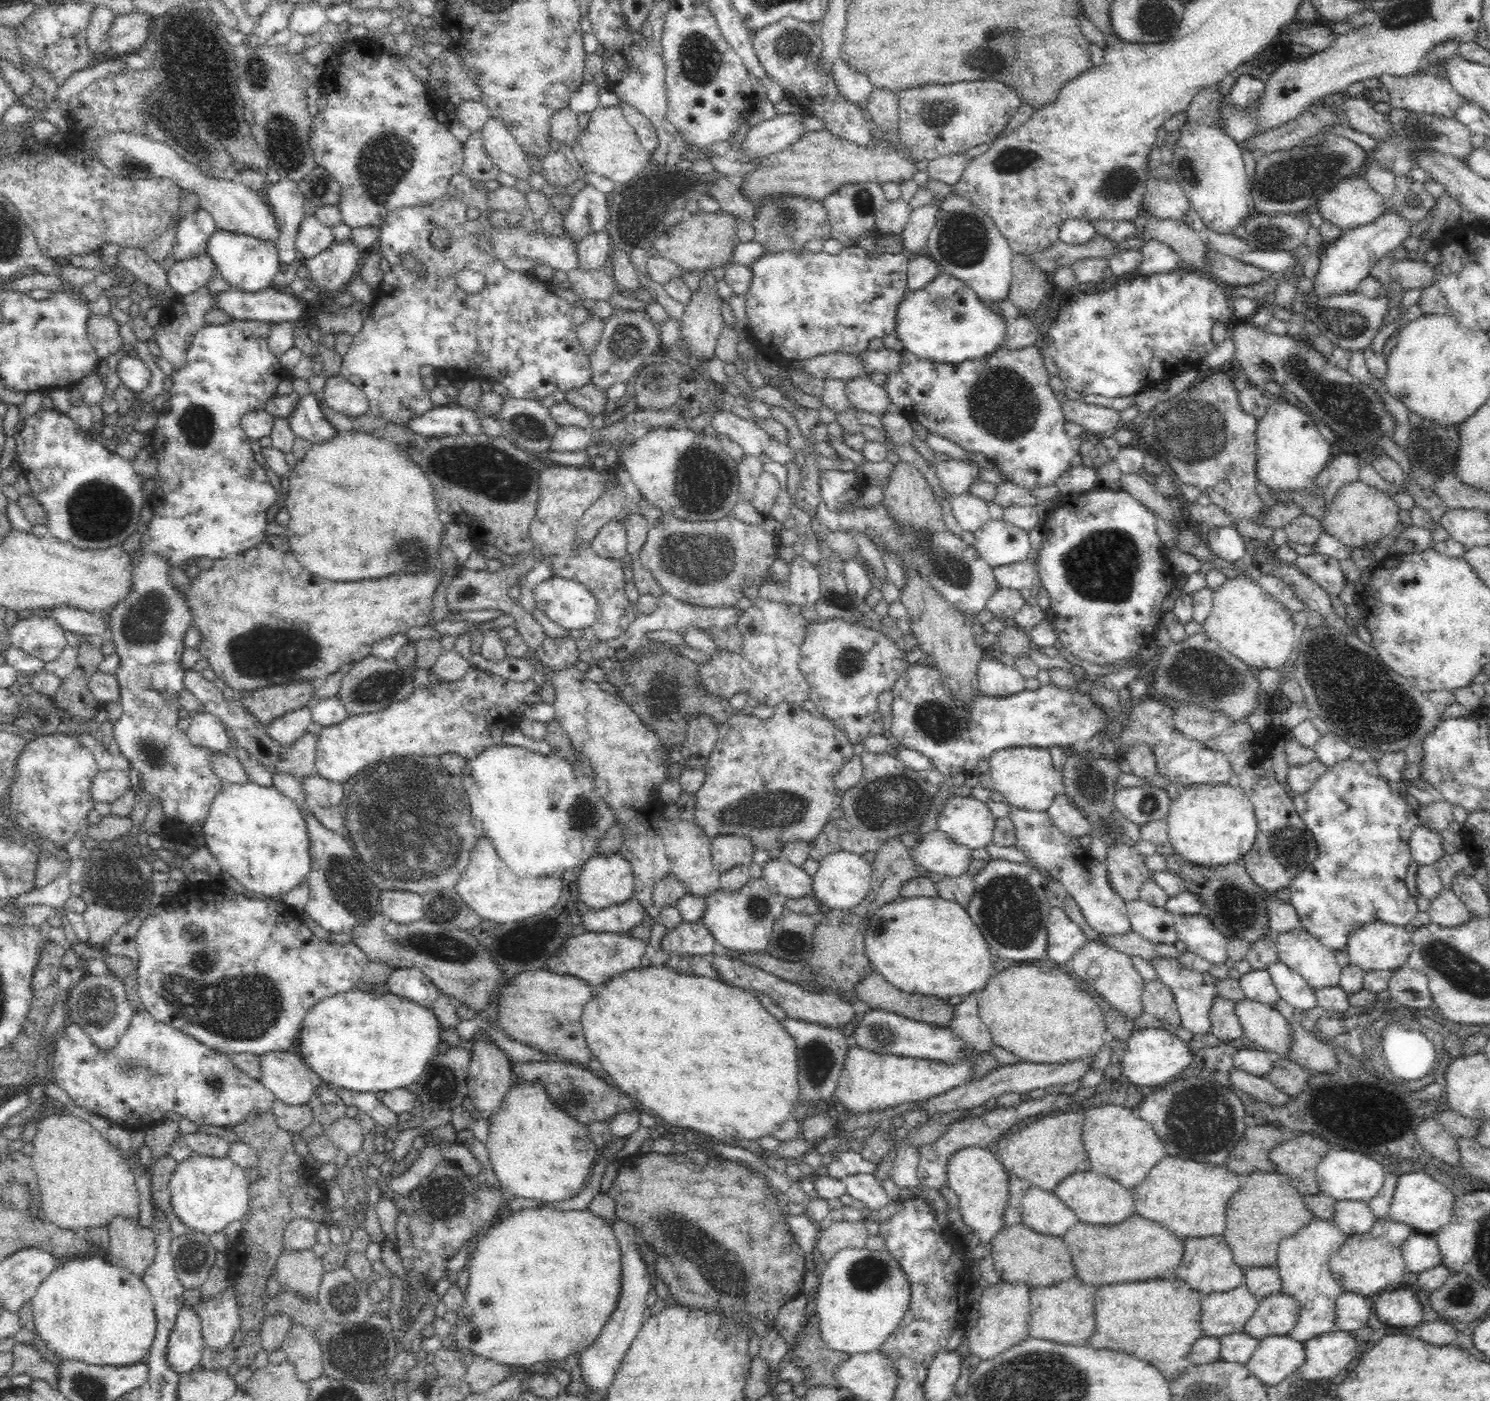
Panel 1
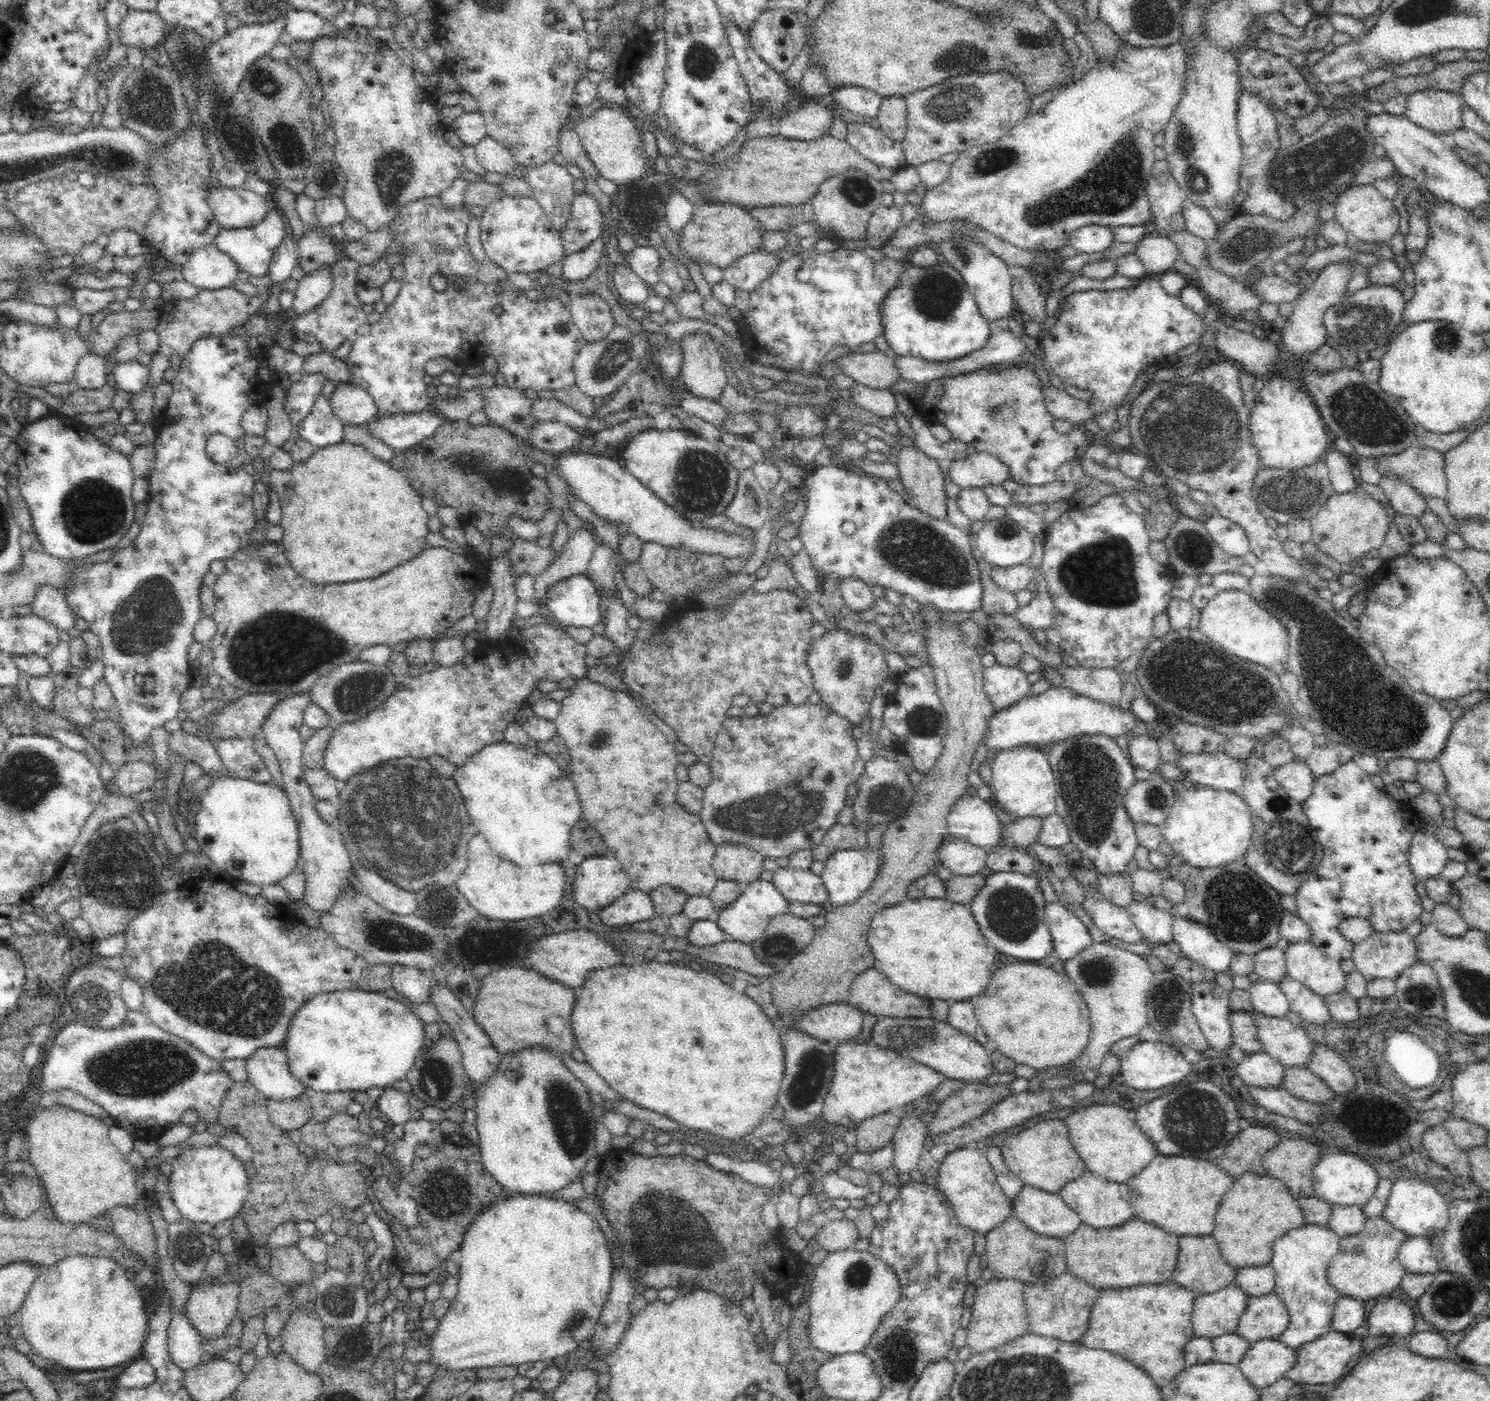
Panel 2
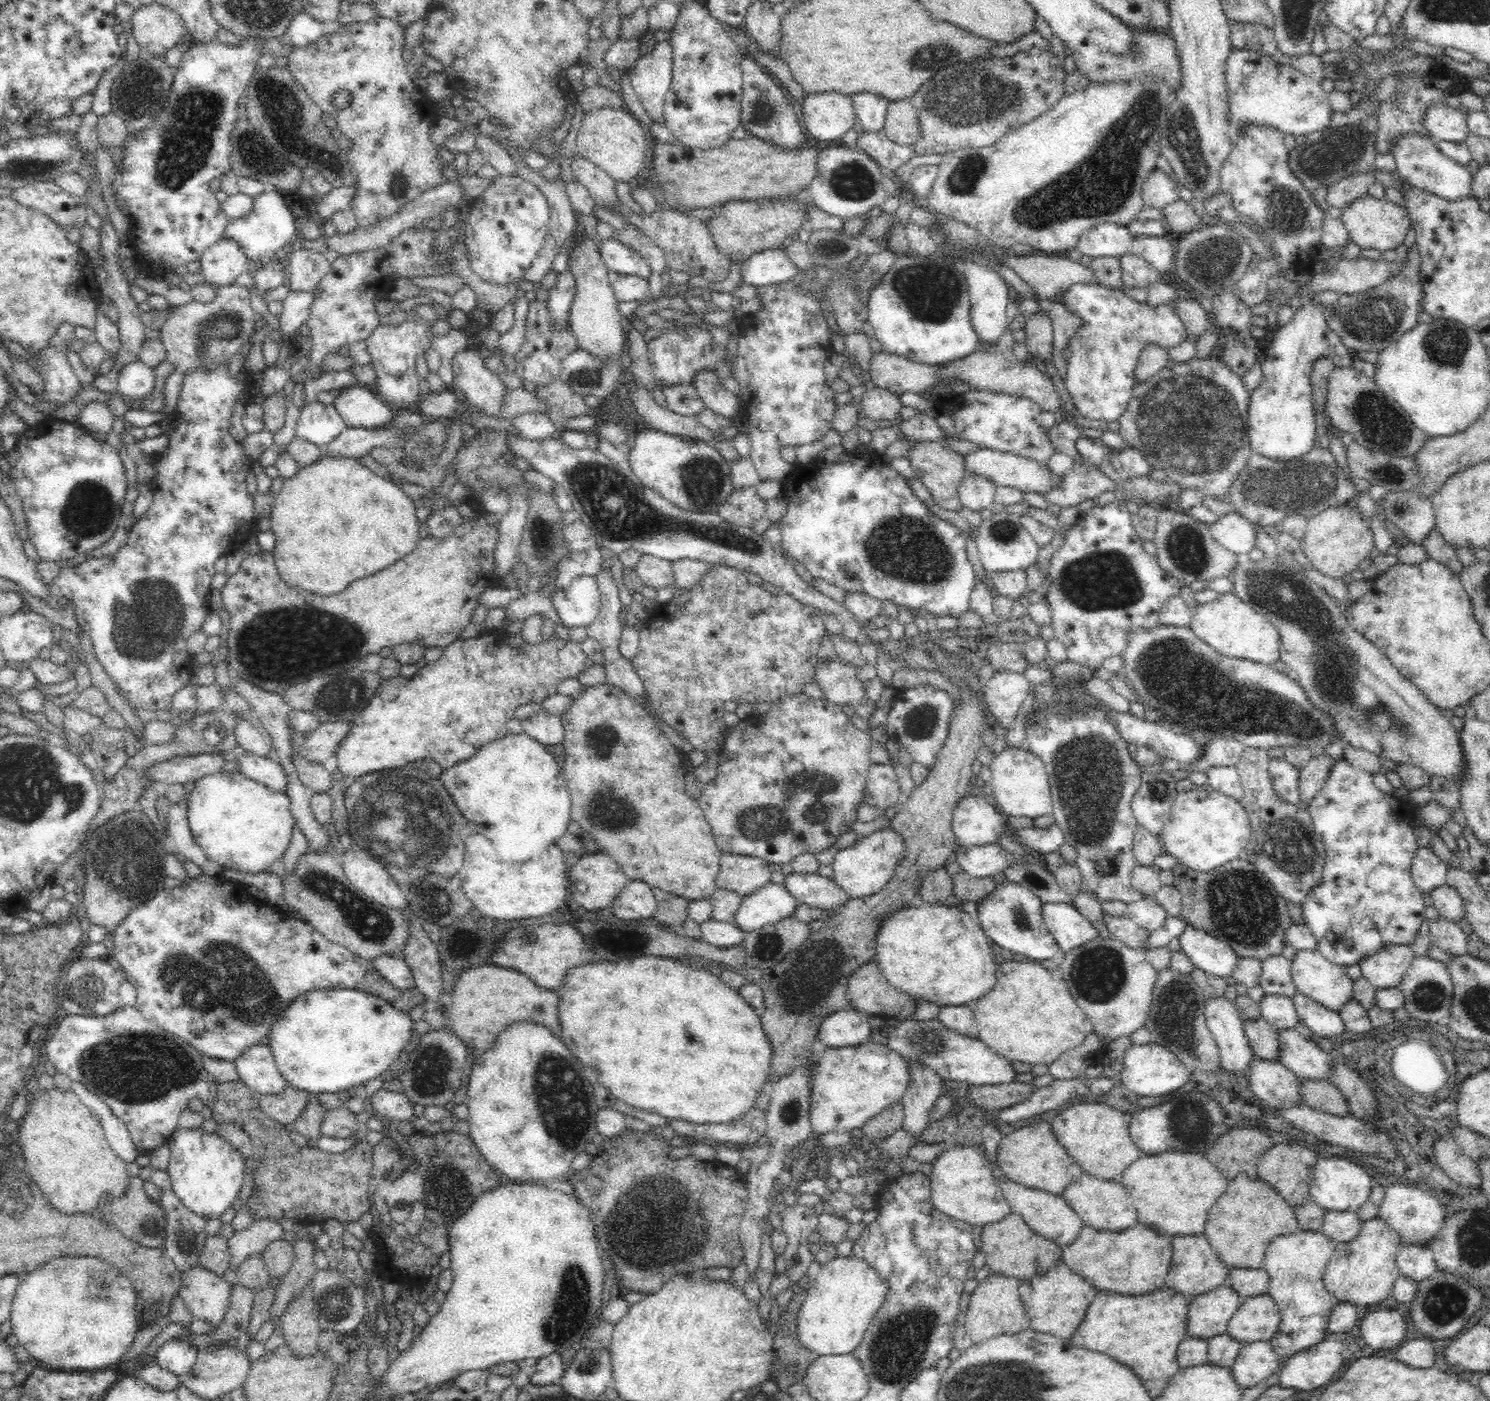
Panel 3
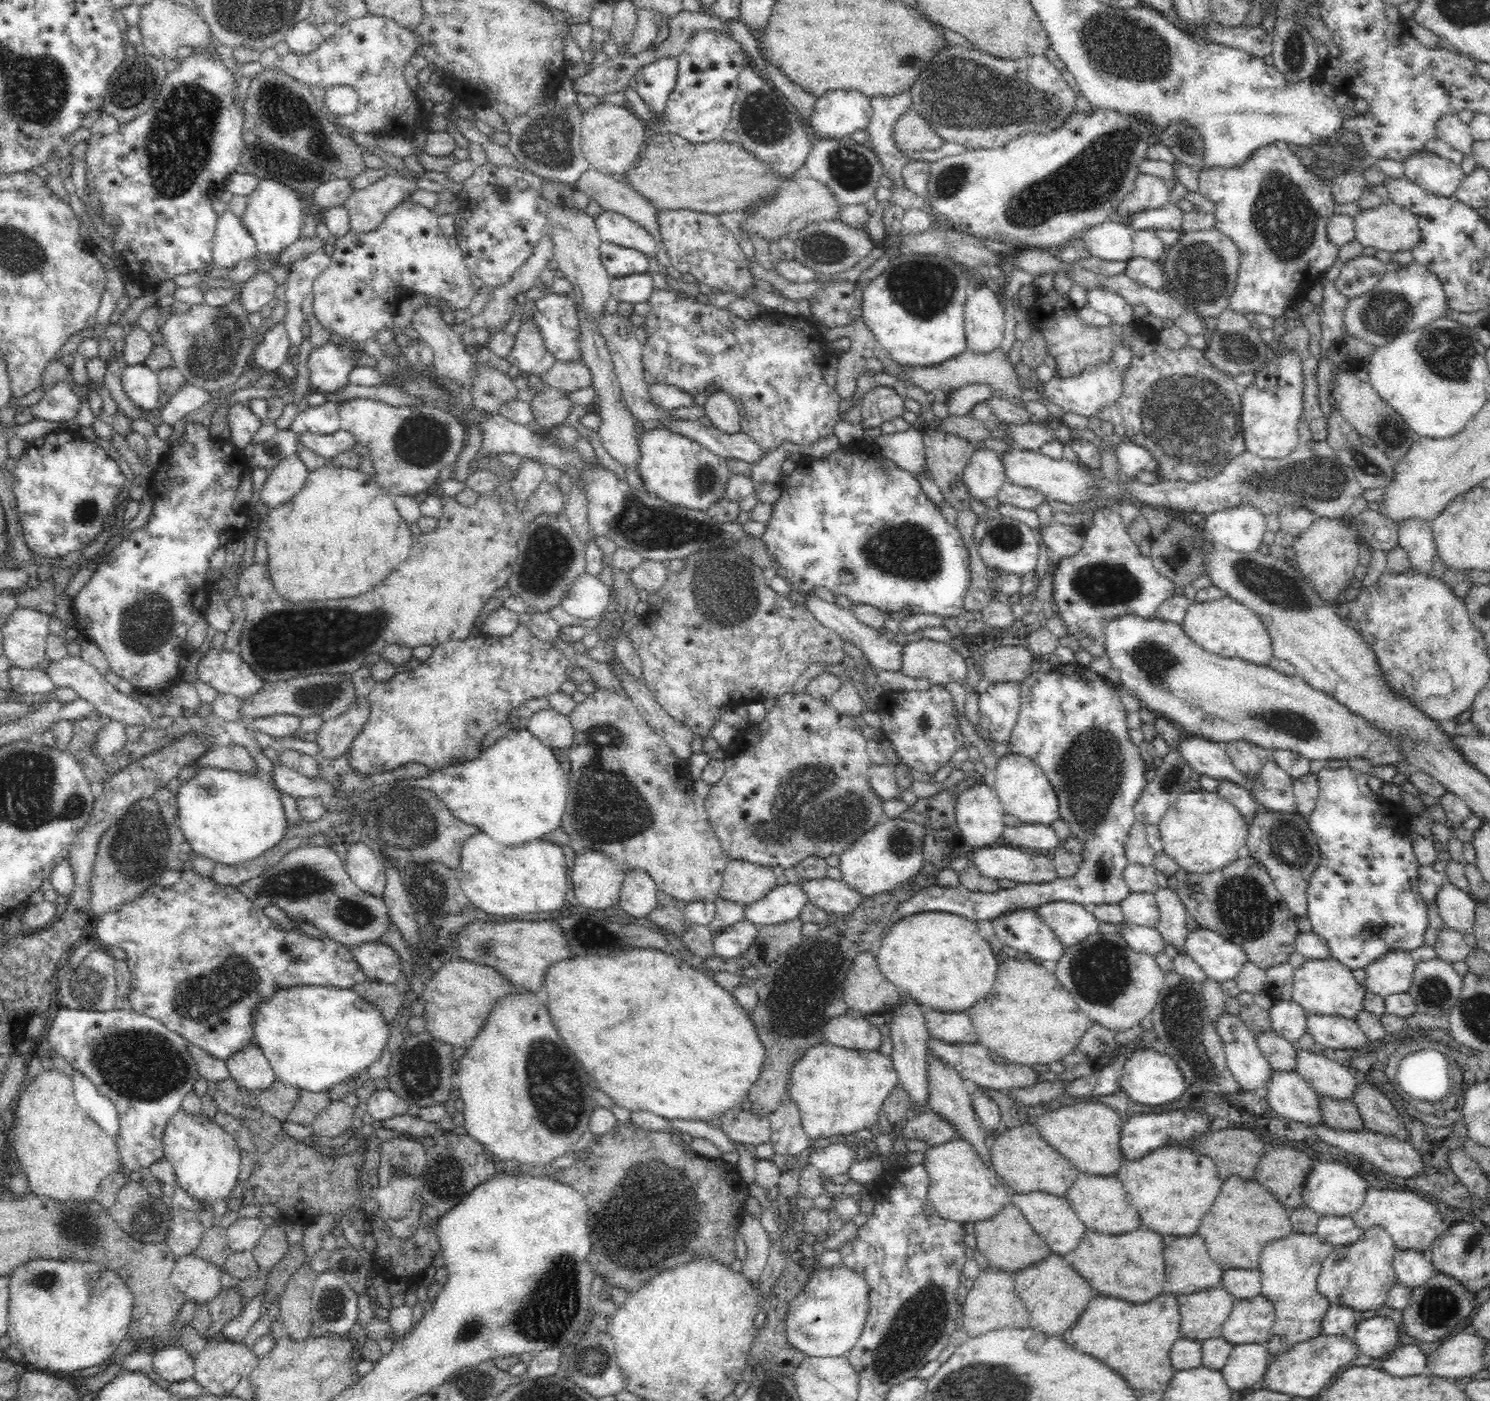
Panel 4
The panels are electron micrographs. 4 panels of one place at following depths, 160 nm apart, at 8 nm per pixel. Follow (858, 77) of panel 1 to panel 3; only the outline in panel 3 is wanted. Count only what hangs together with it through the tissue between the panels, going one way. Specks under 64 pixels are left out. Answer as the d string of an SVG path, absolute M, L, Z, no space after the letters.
M870 92L854 94L851 99L858 128L872 133L881 132L884 129L889 101Z

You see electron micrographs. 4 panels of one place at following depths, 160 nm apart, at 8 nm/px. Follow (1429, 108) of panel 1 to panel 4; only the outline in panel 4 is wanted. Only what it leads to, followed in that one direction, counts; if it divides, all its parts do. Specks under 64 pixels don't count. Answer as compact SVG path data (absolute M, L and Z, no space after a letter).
M1449 115L1441 119L1436 128L1437 138L1461 152L1463 156L1472 156L1472 139L1470 128L1461 122L1458 115Z

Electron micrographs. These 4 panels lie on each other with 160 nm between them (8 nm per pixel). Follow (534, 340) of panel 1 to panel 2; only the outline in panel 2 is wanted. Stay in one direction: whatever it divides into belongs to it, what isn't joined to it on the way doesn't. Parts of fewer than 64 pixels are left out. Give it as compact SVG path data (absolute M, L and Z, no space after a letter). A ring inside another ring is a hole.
M427 197L404 206L386 226L394 233L394 242L400 244L396 254L400 257L405 275L401 278L397 296L392 303L386 304L379 322L362 324L351 339L352 346L344 358L350 372L347 382L370 393L379 418L432 409L432 399L428 397L426 389L428 379L425 364L436 357L446 357L468 368L480 365L487 356L493 356L499 374L505 378L504 384L522 394L527 390L537 393L541 390L555 391L575 384L574 359L587 342L572 320L571 313L558 299L528 299L525 290L513 285L508 278L488 283L476 280L480 264L466 243L467 226L472 220L470 207L464 202L449 210L439 197ZM434 274L444 274L448 278L444 292L437 292L430 285L430 278ZM498 286L504 290L504 294L494 292ZM498 304L504 310L502 314L494 314L492 311Z

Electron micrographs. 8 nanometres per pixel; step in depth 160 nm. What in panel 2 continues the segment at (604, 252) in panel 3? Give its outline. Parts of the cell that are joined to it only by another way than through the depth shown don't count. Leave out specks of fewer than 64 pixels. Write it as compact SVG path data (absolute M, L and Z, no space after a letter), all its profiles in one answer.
M652 244L640 245L626 255L630 268L649 287L660 282L659 268L662 259L658 249Z

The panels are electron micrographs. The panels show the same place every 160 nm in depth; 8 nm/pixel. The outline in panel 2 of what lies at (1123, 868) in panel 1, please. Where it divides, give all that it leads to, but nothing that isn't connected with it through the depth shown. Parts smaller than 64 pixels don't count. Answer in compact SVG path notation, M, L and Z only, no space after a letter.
M1130 867L1124 873L1098 874L1099 890L1114 905L1126 907L1134 901Z

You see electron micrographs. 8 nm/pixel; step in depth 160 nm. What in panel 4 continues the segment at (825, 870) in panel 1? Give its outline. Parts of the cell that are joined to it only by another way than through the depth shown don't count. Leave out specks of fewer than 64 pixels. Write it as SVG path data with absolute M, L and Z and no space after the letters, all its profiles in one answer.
M888 818L868 830L839 856L842 880L864 897L902 887L924 866L924 825L904 818Z

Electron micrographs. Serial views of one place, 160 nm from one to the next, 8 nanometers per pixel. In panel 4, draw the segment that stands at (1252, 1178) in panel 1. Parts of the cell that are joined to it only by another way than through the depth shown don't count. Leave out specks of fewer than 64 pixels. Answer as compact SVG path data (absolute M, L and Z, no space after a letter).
M1230 1176L1222 1182L1212 1210L1202 1218L1196 1234L1204 1238L1212 1260L1220 1264L1222 1270L1259 1268L1259 1254L1266 1242L1287 1237L1292 1233L1289 1213L1276 1202L1276 1198L1259 1182L1242 1180L1240 1176Z

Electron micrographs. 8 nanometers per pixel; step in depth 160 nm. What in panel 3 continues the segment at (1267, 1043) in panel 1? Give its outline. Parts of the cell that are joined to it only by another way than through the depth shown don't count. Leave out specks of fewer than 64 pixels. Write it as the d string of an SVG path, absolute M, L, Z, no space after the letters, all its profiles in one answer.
M1277 1029L1278 1062L1292 1071L1299 1080L1327 1080L1333 1068L1334 1055L1329 1055L1311 1038L1304 1038L1295 1029Z

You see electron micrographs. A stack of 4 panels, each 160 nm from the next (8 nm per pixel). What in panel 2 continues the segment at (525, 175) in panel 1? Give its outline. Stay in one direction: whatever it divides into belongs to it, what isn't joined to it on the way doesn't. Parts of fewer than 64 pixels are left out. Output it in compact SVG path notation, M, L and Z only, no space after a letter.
M487 135L475 144L477 161L487 172L500 174L521 168L507 146Z

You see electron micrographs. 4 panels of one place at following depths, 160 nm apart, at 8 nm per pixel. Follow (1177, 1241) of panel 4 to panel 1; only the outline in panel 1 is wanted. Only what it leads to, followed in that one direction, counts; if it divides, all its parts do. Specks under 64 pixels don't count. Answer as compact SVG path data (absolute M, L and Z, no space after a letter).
M1207 1236L1204 1238L1186 1237L1184 1240L1184 1258L1175 1270L1175 1277L1190 1285L1202 1296L1226 1292L1243 1284L1243 1267L1233 1261L1233 1254L1228 1250L1224 1236Z

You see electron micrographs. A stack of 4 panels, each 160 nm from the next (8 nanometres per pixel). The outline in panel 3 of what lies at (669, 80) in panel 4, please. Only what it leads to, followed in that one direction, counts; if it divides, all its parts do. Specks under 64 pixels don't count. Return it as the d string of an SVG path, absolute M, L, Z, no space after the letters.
M669 39L656 42L654 49L650 52L652 56L648 58L648 66L644 70L632 70L632 86L634 93L640 96L640 103L646 114L655 124L665 124L664 102L672 82L672 47Z

